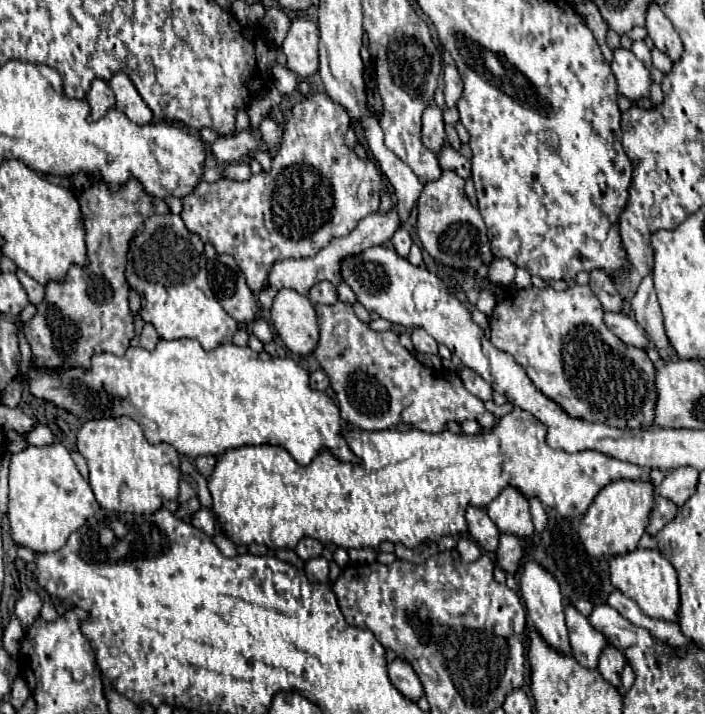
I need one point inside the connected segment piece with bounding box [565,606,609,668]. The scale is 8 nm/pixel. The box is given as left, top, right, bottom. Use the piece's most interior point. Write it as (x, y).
(587, 643)

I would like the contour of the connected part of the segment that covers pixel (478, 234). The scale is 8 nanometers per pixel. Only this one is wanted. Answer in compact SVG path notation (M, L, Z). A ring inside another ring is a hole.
M445 170L439 180L425 184L417 202L417 234L419 234L421 246L437 264L475 272L481 264L489 266L495 260L495 256L491 254L491 246L487 242L487 230L485 230L483 218L479 210L465 196L463 184L465 180L451 170ZM431 196L441 202L439 210L431 210L427 206L427 198Z

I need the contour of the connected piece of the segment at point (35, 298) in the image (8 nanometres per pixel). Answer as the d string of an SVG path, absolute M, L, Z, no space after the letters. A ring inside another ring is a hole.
M17 270L15 272L17 274L17 278L19 278L19 282L21 282L21 286L27 290L27 296L29 296L29 302L31 304L41 304L43 302L43 296L45 296L45 286L43 284L39 284L39 282L35 282L33 278L29 278L23 270Z

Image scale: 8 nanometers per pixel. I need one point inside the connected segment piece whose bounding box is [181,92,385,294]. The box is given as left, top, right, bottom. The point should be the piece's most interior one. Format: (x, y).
(318, 189)

